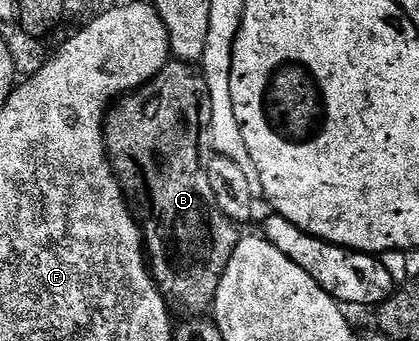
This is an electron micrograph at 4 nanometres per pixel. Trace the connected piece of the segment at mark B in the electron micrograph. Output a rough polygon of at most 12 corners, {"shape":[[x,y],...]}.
{"shape":[[170,62],[106,112],[145,180],[143,251],[174,313],[212,309],[239,239],[201,160],[208,87]]}

